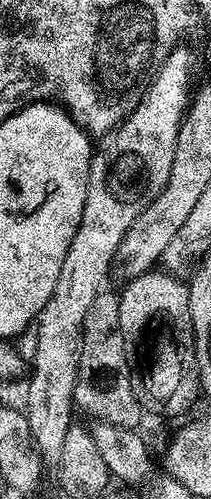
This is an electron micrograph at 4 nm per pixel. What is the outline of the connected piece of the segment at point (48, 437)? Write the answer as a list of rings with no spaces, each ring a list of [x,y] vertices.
[[[184,49],[172,51],[160,64],[151,82],[147,84],[144,98],[138,106],[129,110],[127,119],[119,127],[115,127],[95,144],[88,175],[86,205],[82,209],[82,221],[78,225],[78,233],[74,233],[74,241],[70,241],[70,253],[66,253],[66,261],[62,261],[62,273],[58,273],[58,285],[54,285],[54,293],[50,301],[46,301],[42,313],[36,318],[34,324],[36,348],[30,352],[30,374],[26,379],[28,396],[22,404],[41,464],[48,466],[49,463],[52,469],[60,466],[66,429],[74,423],[72,413],[74,414],[75,379],[78,377],[79,349],[87,310],[105,286],[103,285],[104,275],[106,279],[112,268],[112,257],[122,237],[126,235],[126,229],[134,225],[134,221],[144,212],[146,205],[150,205],[150,201],[154,201],[154,197],[162,193],[166,181],[170,181],[170,165],[174,165],[174,149],[180,120],[190,97],[189,71],[190,63]]]

